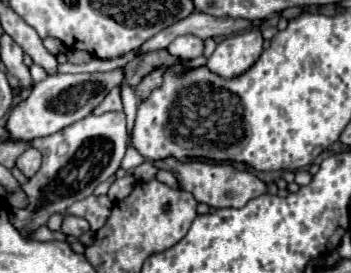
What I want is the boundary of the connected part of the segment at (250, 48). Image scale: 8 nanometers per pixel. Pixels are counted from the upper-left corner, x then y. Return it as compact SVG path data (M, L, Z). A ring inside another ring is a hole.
M258 28L238 32L218 42L206 66L222 78L234 78L246 72L262 52L262 34Z

